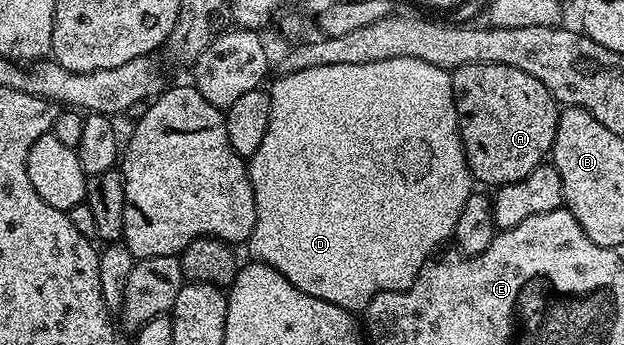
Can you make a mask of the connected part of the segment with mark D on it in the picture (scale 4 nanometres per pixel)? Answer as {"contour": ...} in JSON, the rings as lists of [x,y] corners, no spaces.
{"contour":[[[389,58],[357,66],[313,66],[310,70],[282,74],[278,79],[279,81],[269,88],[271,105],[265,139],[249,157],[251,185],[257,210],[253,234],[249,241],[251,252],[255,255],[252,257],[258,263],[273,266],[273,270],[285,274],[285,278],[289,278],[289,282],[293,282],[297,290],[305,290],[305,294],[313,294],[313,298],[333,302],[346,312],[362,313],[367,303],[378,292],[400,292],[413,286],[421,266],[425,266],[425,262],[436,255],[435,247],[442,240],[450,241],[454,237],[457,218],[473,191],[473,177],[467,165],[459,133],[451,72],[429,62],[421,62],[421,58]]]}

